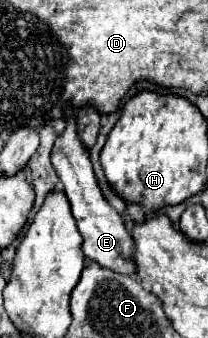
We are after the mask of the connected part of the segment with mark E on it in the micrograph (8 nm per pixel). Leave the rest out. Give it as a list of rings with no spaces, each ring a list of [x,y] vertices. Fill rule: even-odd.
[[[65,107],[65,131],[57,135],[53,151],[51,151],[51,163],[59,175],[59,179],[63,181],[63,191],[71,203],[73,209],[73,217],[77,221],[77,229],[83,237],[83,253],[85,257],[89,257],[91,261],[99,263],[105,269],[123,273],[123,275],[135,275],[135,263],[133,263],[133,237],[127,233],[123,219],[119,217],[119,213],[105,201],[105,197],[101,195],[101,189],[97,185],[95,173],[93,173],[93,165],[89,159],[89,151],[85,149],[85,145],[81,143],[81,139],[77,139],[77,123],[75,123],[75,111],[69,111],[69,107]]]

